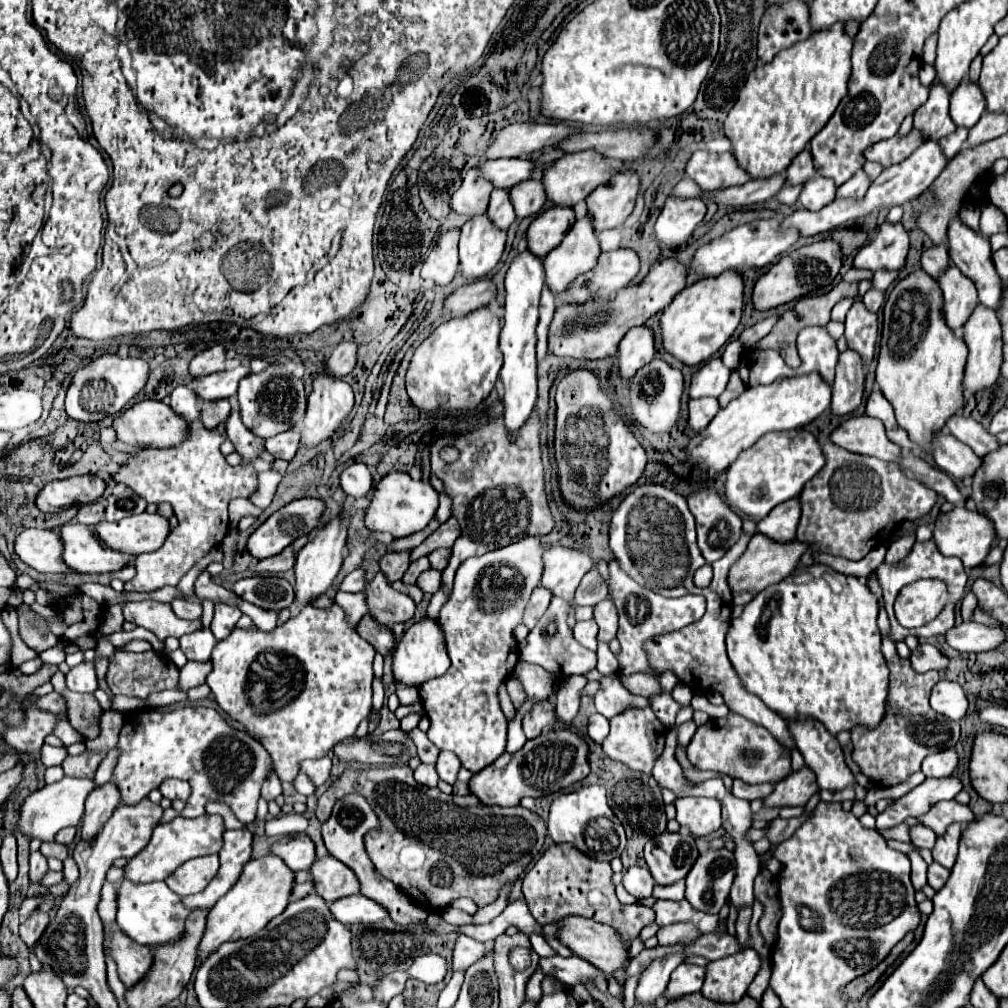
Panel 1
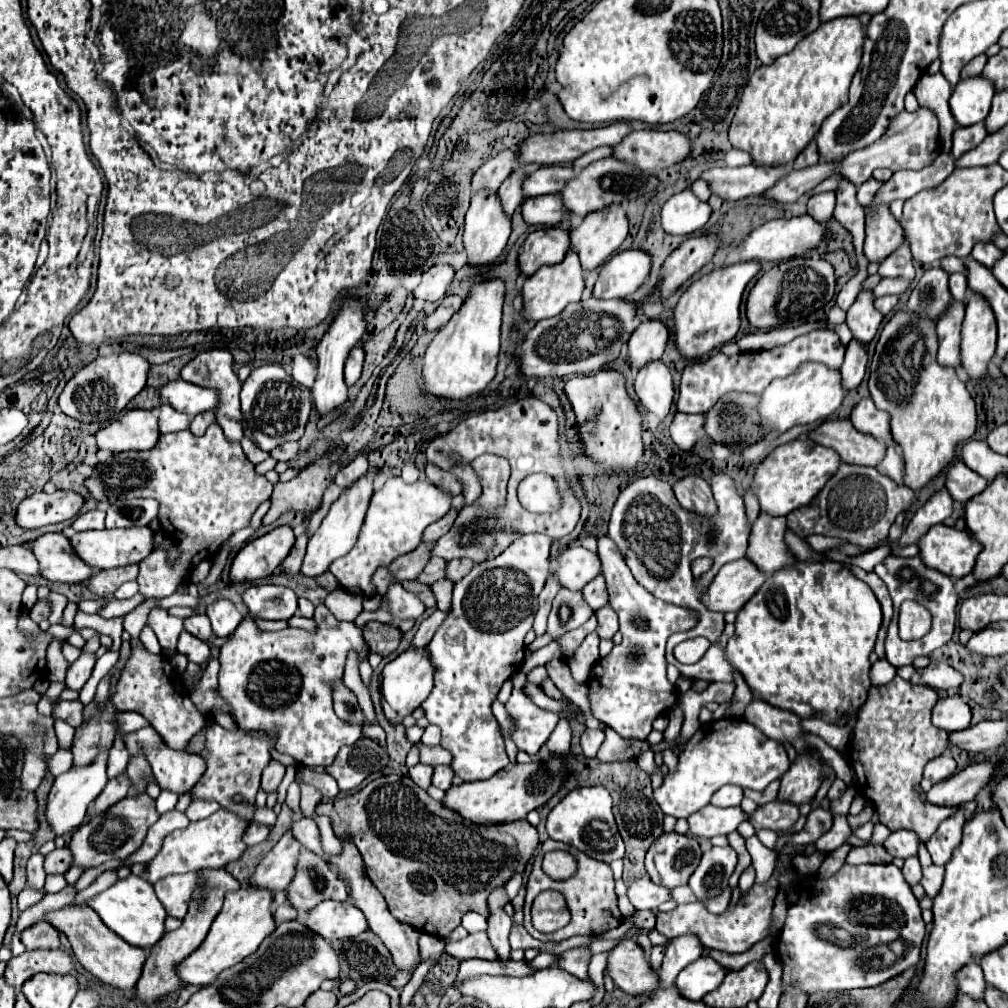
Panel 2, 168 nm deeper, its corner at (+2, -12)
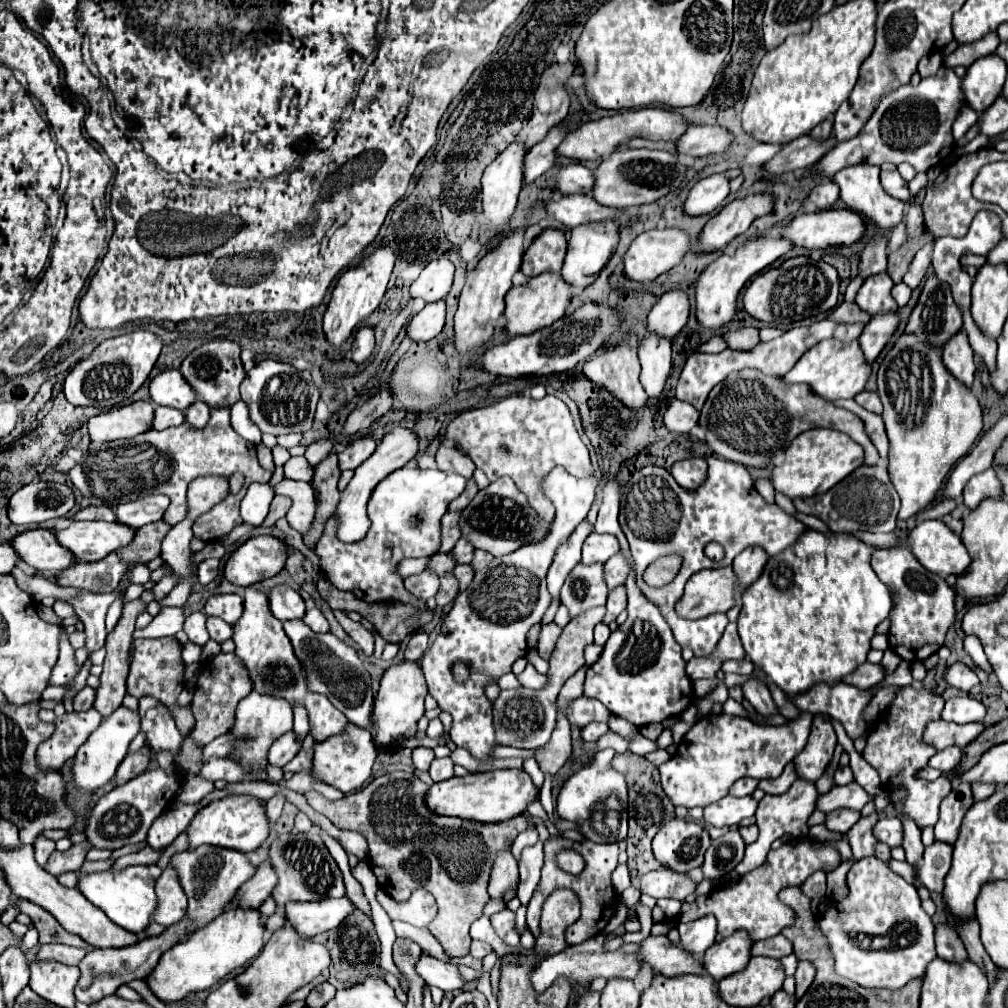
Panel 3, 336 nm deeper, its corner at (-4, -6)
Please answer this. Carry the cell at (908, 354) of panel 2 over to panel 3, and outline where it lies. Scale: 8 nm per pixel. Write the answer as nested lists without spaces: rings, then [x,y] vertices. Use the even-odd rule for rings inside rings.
[[[902,334],[892,350],[884,356],[880,370],[878,370],[878,394],[884,404],[884,424],[886,434],[890,440],[890,452],[888,452],[888,472],[890,480],[902,500],[902,508],[898,512],[900,520],[908,520],[910,516],[916,516],[918,512],[926,510],[938,496],[946,476],[954,468],[954,464],[968,454],[970,446],[974,444],[976,436],[982,432],[982,410],[974,394],[962,386],[942,364],[942,358],[938,356],[936,348],[930,348],[922,344],[920,340],[914,340],[914,336]]]

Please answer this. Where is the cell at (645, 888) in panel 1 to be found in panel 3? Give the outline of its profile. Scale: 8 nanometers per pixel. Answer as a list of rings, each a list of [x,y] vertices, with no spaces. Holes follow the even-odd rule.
[[[660,868],[642,876],[642,894],[654,898],[674,898],[684,900],[696,890],[696,882],[688,874],[672,872],[670,868]]]

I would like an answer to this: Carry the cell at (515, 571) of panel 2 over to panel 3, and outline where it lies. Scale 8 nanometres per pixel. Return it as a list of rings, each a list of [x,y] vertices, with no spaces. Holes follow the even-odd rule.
[[[556,468],[550,476],[546,476],[544,492],[546,492],[546,497],[552,500],[554,506],[556,506],[556,520],[552,522],[552,528],[550,528],[550,534],[546,536],[546,540],[542,540],[538,544],[522,546],[522,548],[518,548],[516,552],[512,552],[508,556],[496,558],[484,570],[478,570],[474,580],[472,580],[472,584],[464,592],[460,592],[458,598],[454,600],[454,606],[448,612],[448,616],[444,618],[444,624],[442,624],[442,628],[440,628],[432,648],[424,654],[426,656],[426,664],[424,664],[424,658],[420,660],[422,672],[426,674],[428,692],[436,698],[438,706],[442,710],[450,712],[452,718],[454,718],[452,720],[452,730],[450,730],[452,740],[456,742],[456,746],[466,748],[478,760],[490,758],[490,750],[496,746],[494,726],[492,726],[492,702],[486,698],[484,686],[490,684],[490,682],[496,682],[498,676],[508,674],[512,670],[512,664],[518,658],[526,656],[526,650],[528,650],[528,646],[526,646],[526,632],[534,624],[542,622],[542,616],[544,616],[544,612],[548,610],[548,606],[552,602],[552,596],[546,590],[546,572],[548,572],[548,568],[552,564],[554,552],[556,552],[558,544],[562,540],[566,540],[566,536],[570,536],[570,532],[576,528],[576,524],[586,518],[586,514],[588,514],[588,510],[590,510],[590,506],[594,502],[594,488],[596,488],[596,484],[598,484],[598,478],[596,478],[594,470],[586,478],[574,478],[562,468]],[[456,660],[472,664],[470,666],[470,678],[464,684],[458,684],[452,678],[450,666]]]

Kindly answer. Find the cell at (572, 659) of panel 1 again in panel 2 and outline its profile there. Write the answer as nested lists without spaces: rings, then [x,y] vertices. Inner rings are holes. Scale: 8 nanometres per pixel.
[[[562,588],[552,602],[546,634],[556,640],[566,632],[582,626],[590,616],[592,610],[588,610],[588,606],[584,606],[584,602],[580,600],[580,592],[570,592]]]

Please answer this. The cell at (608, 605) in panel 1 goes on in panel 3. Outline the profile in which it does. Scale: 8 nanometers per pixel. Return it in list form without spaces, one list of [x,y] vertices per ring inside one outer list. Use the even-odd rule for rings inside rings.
[[[618,586],[614,588],[610,594],[608,594],[608,602],[606,602],[606,616],[604,616],[604,622],[610,624],[618,618],[618,614],[626,608],[626,588],[624,586]]]

